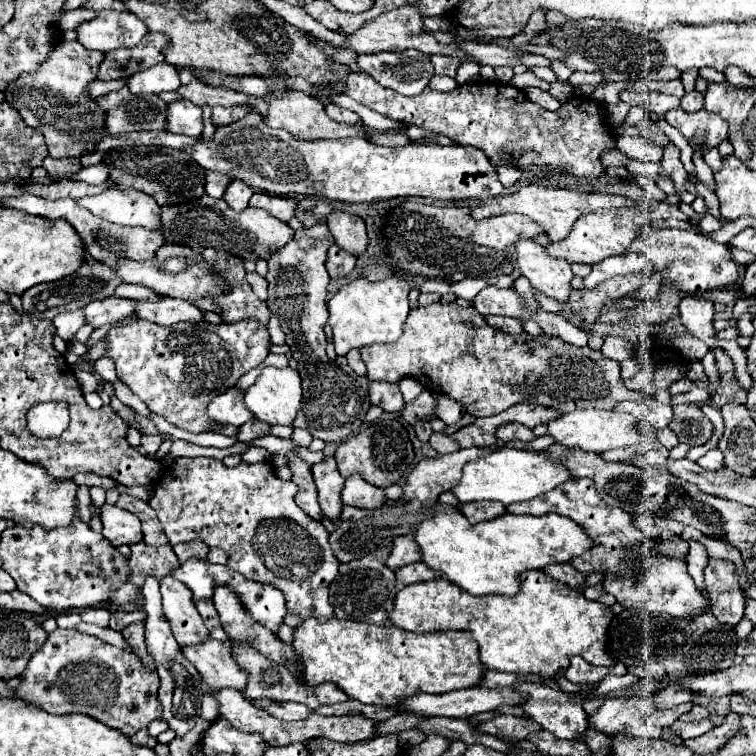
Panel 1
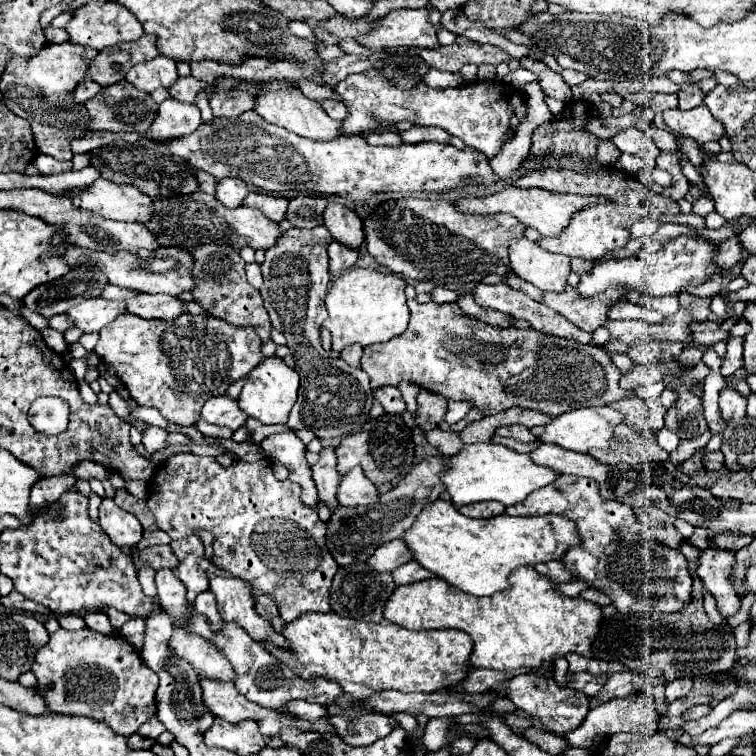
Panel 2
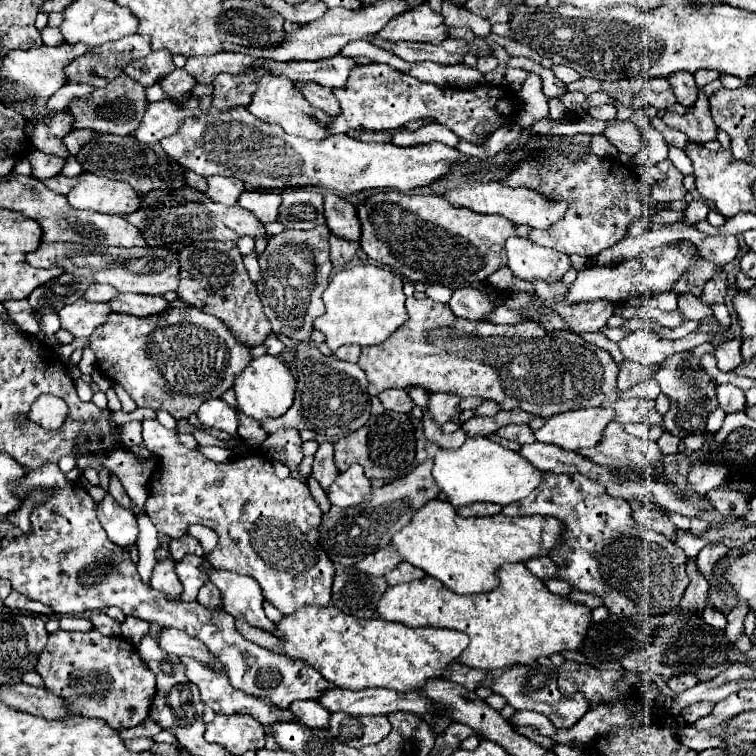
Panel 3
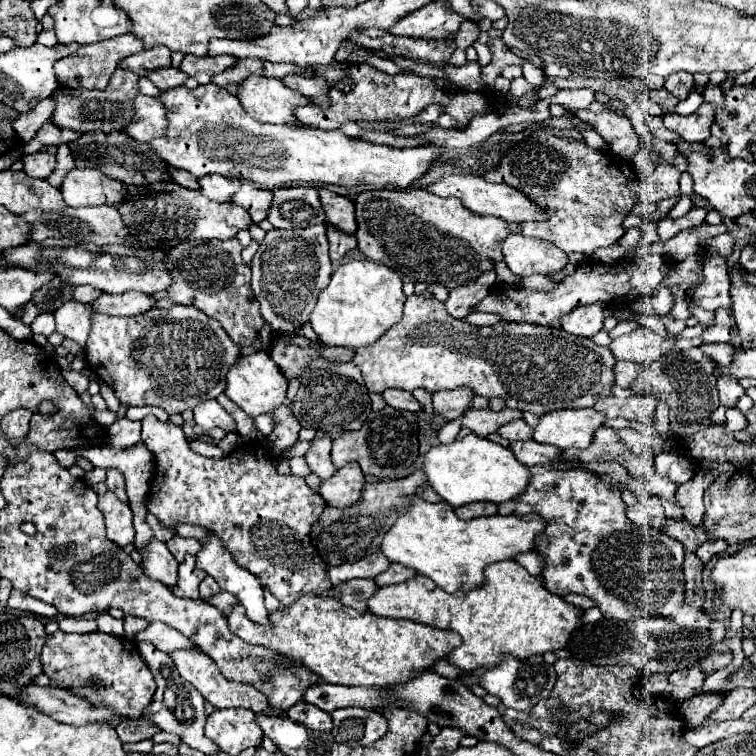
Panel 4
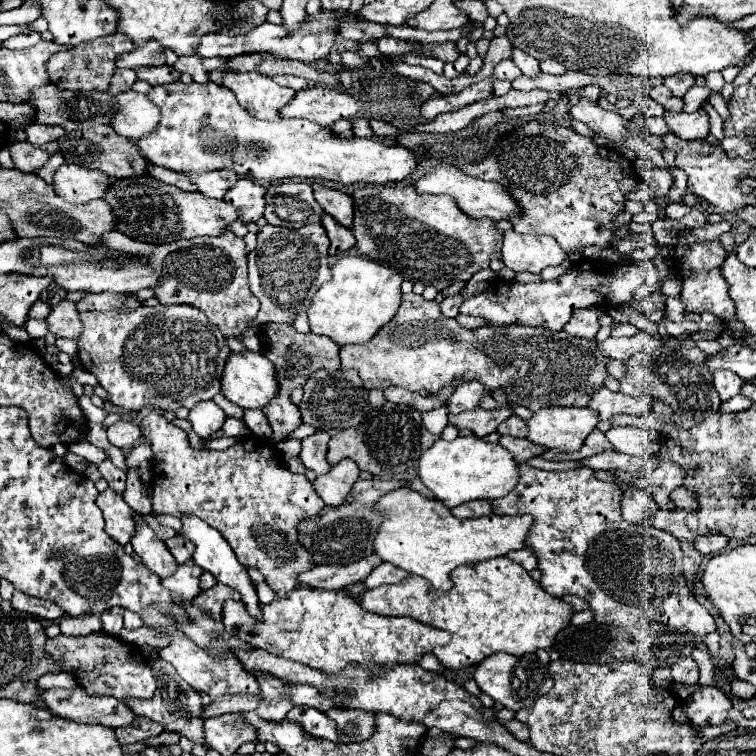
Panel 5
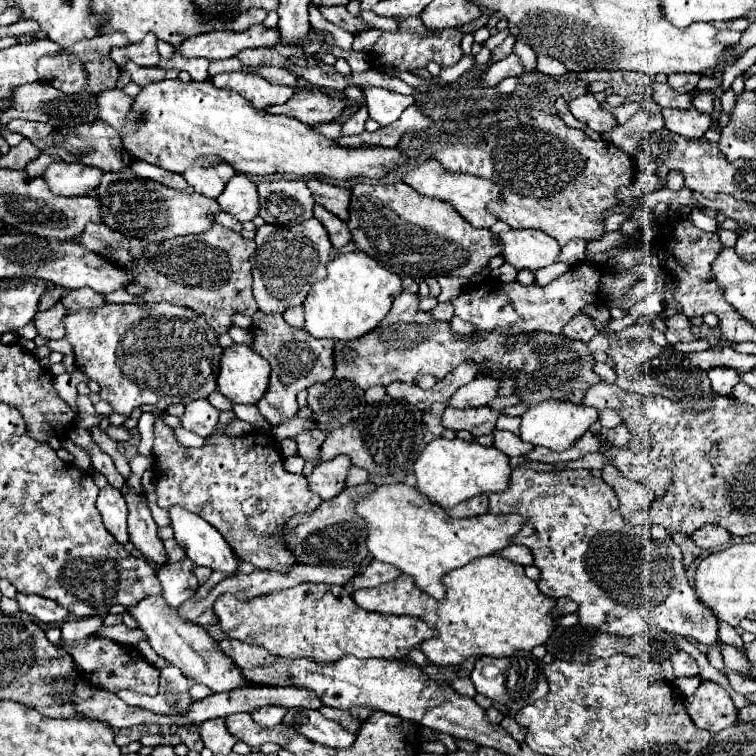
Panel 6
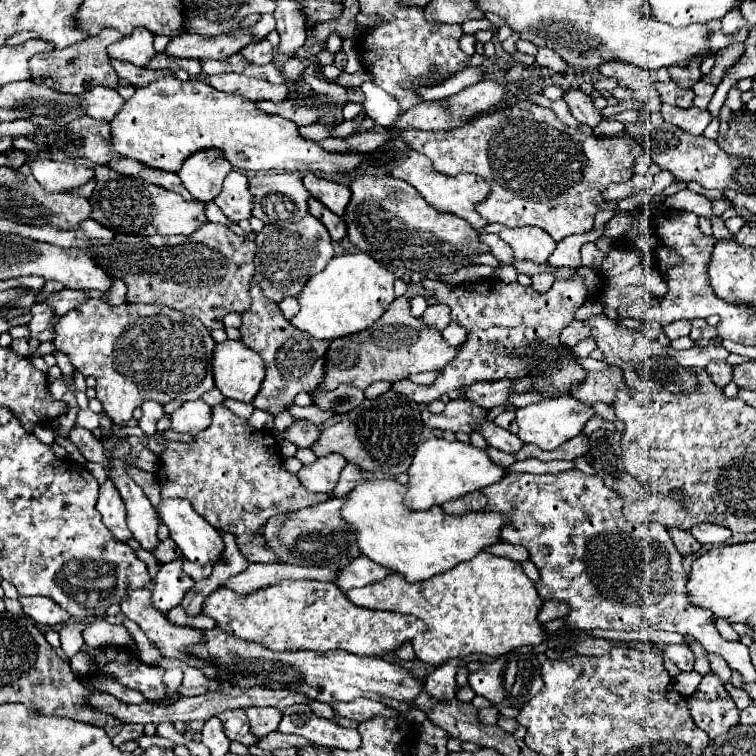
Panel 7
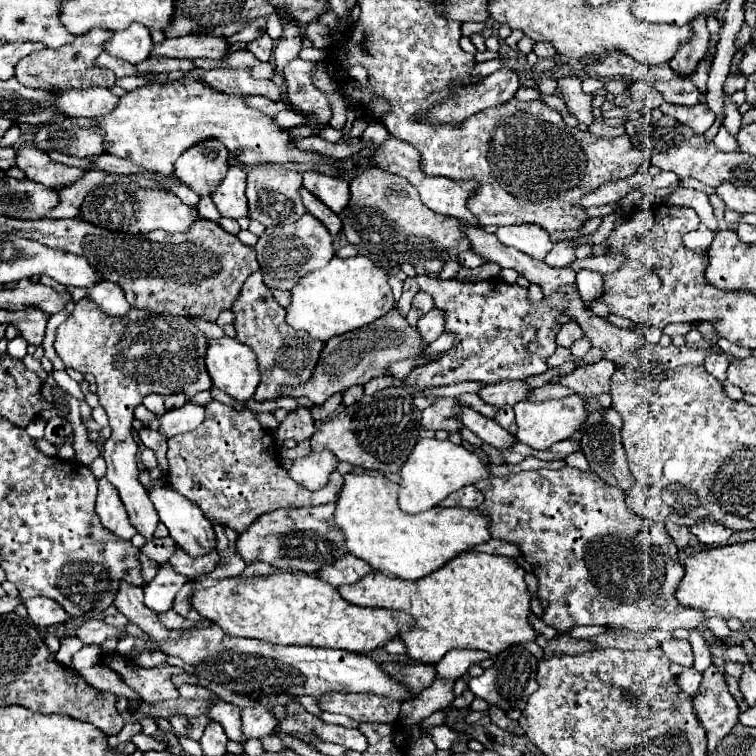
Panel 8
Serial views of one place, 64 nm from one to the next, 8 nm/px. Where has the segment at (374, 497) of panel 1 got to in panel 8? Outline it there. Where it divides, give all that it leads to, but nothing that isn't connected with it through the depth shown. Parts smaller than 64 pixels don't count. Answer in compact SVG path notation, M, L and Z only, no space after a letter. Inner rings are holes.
M328 450L324 452L310 452L304 458L292 460L292 466L288 468L288 474L292 480L302 484L308 490L318 490L326 486L330 472L336 470L336 456Z

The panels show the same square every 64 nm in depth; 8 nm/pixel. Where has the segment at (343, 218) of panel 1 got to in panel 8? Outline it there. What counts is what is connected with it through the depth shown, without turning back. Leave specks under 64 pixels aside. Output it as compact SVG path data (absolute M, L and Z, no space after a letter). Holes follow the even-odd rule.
M314 170L304 172L304 188L308 192L312 192L318 200L322 200L336 214L350 200L350 190L348 190L346 180L326 176L326 174L320 174L320 172L314 172Z

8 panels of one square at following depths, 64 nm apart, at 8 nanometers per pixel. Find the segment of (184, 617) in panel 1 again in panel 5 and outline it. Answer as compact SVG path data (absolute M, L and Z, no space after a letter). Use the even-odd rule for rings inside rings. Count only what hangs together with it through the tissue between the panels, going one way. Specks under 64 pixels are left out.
M134 514L134 536L130 544L134 546L134 552L142 558L142 562L160 578L170 576L176 570L176 560L170 556L166 544L158 540L156 532L150 528L142 514Z

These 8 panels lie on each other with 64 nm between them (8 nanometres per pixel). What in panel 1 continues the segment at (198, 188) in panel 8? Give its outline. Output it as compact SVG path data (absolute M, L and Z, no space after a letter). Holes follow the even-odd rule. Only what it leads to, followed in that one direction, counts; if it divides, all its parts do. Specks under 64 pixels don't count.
M232 180L228 186L226 186L226 192L224 192L224 202L234 208L234 210L244 210L248 206L248 200L250 196L254 194L252 188L248 188L242 180Z

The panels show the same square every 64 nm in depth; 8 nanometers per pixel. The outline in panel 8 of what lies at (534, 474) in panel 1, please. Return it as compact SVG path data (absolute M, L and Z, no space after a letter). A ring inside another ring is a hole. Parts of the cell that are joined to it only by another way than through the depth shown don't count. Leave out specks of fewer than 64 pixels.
M422 438L412 448L408 460L398 470L400 474L400 492L398 492L398 506L406 514L418 514L432 506L436 506L444 496L450 492L474 484L480 478L488 478L488 466L478 460L476 454L466 450L464 446L456 446L450 440L438 438Z

